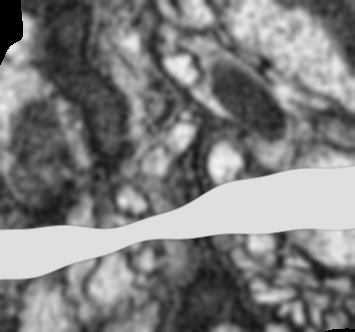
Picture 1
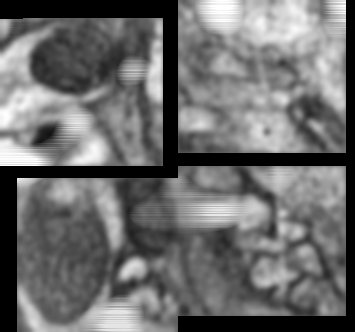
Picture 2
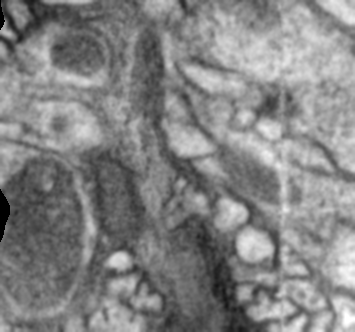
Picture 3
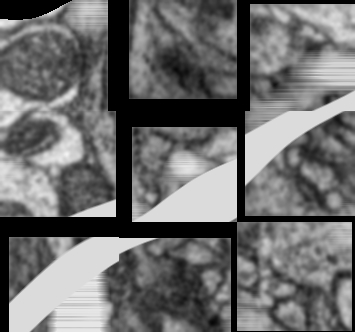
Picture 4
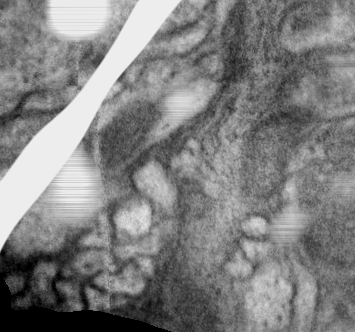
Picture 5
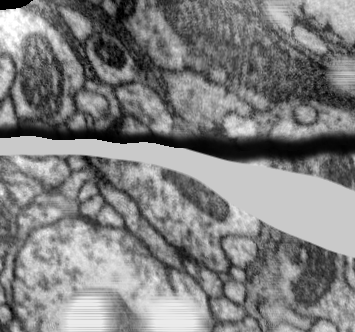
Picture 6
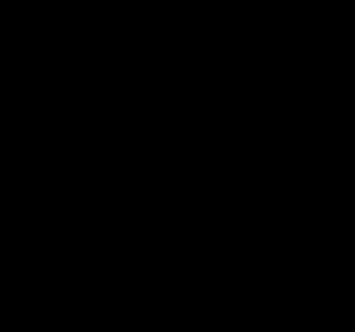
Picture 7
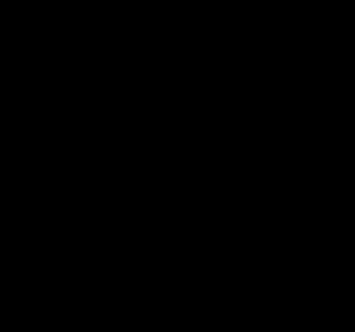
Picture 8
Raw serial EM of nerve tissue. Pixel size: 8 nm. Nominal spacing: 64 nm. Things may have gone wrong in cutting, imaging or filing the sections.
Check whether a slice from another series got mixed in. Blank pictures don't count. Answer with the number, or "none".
6

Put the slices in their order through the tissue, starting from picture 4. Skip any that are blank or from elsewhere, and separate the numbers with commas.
4, 2, 3, 5, 1

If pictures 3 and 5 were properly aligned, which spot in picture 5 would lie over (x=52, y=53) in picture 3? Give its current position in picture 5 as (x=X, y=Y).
(x=328, y=19)

